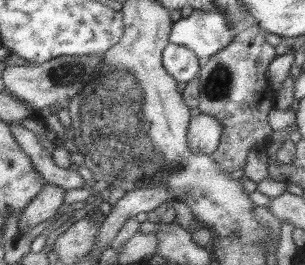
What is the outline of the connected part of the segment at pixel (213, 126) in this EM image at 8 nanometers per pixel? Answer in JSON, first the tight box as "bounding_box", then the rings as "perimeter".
{"bounding_box":[188,114,222,155],"perimeter":[[[208,114],[194,115],[188,126],[188,145],[194,151],[210,155],[220,144],[222,136],[222,122]]]}

